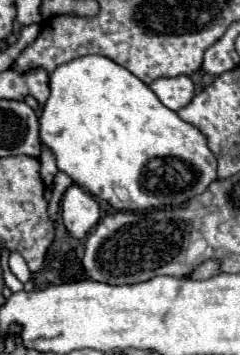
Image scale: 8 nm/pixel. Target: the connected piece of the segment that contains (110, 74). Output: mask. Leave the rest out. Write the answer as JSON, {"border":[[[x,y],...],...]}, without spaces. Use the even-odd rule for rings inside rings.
{"border":[[[85,55],[59,65],[49,75],[51,95],[39,117],[41,143],[51,149],[57,169],[67,173],[91,195],[109,201],[121,211],[145,211],[163,205],[185,205],[215,181],[217,159],[205,145],[205,137],[193,125],[167,109],[157,95],[133,73],[103,55]]]}

